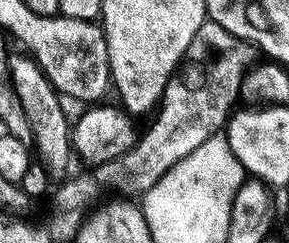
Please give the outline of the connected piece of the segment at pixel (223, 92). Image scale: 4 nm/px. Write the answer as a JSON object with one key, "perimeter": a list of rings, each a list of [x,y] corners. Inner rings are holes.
{"perimeter":[[[210,19],[206,20],[206,23],[195,33],[195,37],[191,39],[191,43],[187,47],[187,53],[182,57],[175,74],[169,79],[168,85],[165,87],[164,97],[159,105],[158,113],[160,113],[151,127],[146,133],[144,130],[134,147],[121,156],[118,161],[113,160],[98,164],[95,169],[98,177],[111,183],[114,182],[116,187],[123,193],[144,194],[179,159],[189,155],[203,141],[207,141],[209,137],[218,134],[226,126],[228,118],[236,106],[234,103],[235,101],[238,102],[240,98],[243,77],[250,68],[256,66],[258,59],[259,50],[256,46],[245,39],[227,33],[217,22]]]}

